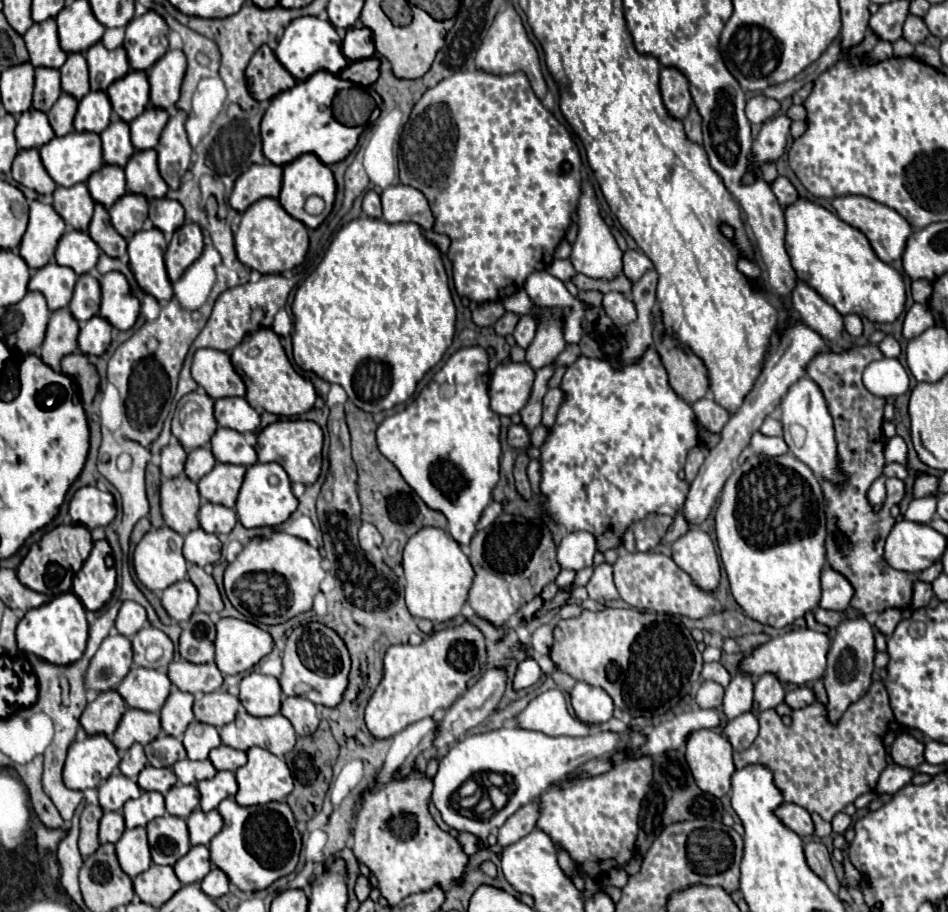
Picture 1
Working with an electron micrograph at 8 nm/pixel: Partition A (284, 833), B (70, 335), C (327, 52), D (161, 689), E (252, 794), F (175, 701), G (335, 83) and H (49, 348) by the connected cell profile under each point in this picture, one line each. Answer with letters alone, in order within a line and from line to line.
A
B H
C
D
E
F
G

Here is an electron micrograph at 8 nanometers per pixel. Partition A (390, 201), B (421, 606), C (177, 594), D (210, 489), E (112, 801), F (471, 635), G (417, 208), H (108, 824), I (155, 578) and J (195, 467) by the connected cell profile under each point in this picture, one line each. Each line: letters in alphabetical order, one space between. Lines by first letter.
A G
B
C
D
E
F
H
I
J

